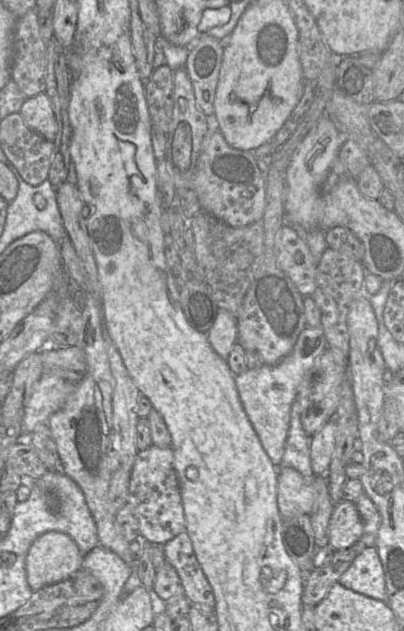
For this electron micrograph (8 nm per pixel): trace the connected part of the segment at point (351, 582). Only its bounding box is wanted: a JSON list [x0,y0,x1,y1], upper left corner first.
[338,547,387,602]

